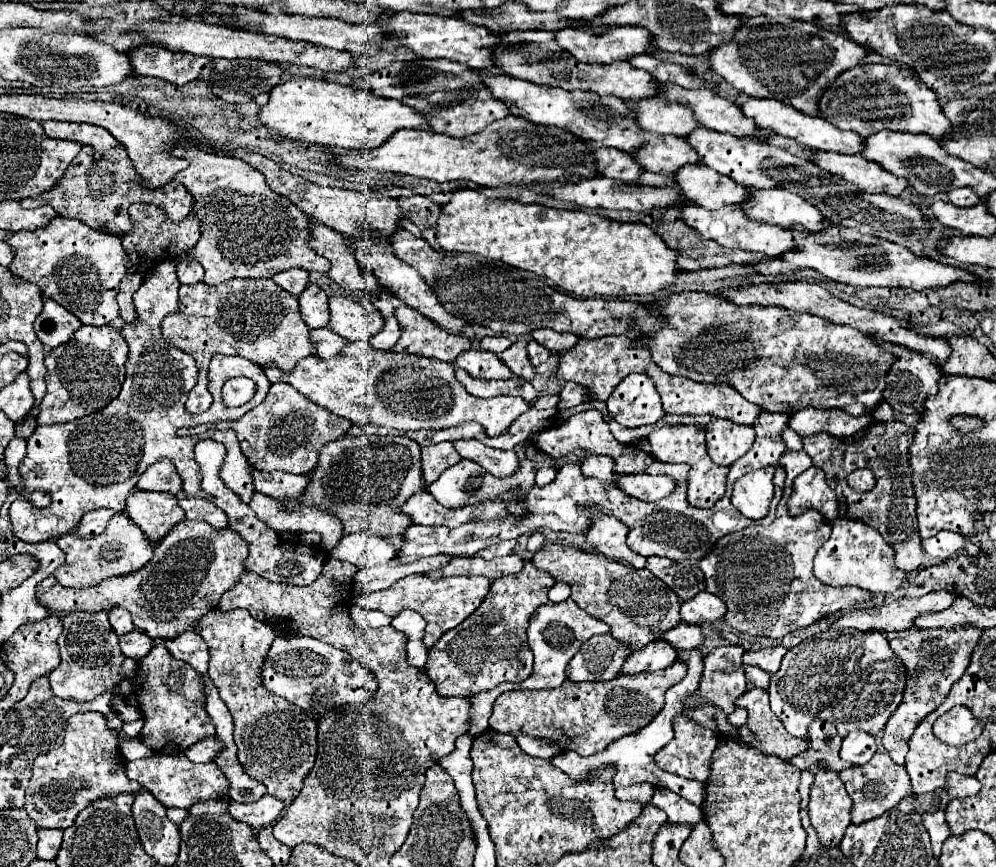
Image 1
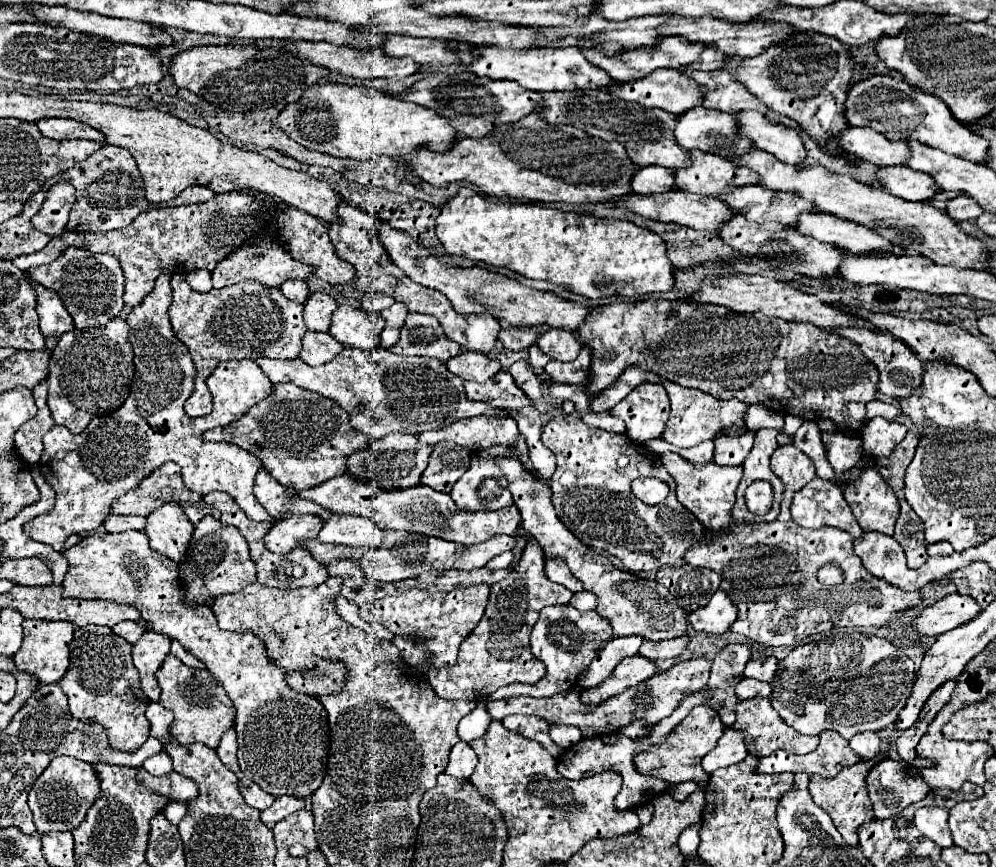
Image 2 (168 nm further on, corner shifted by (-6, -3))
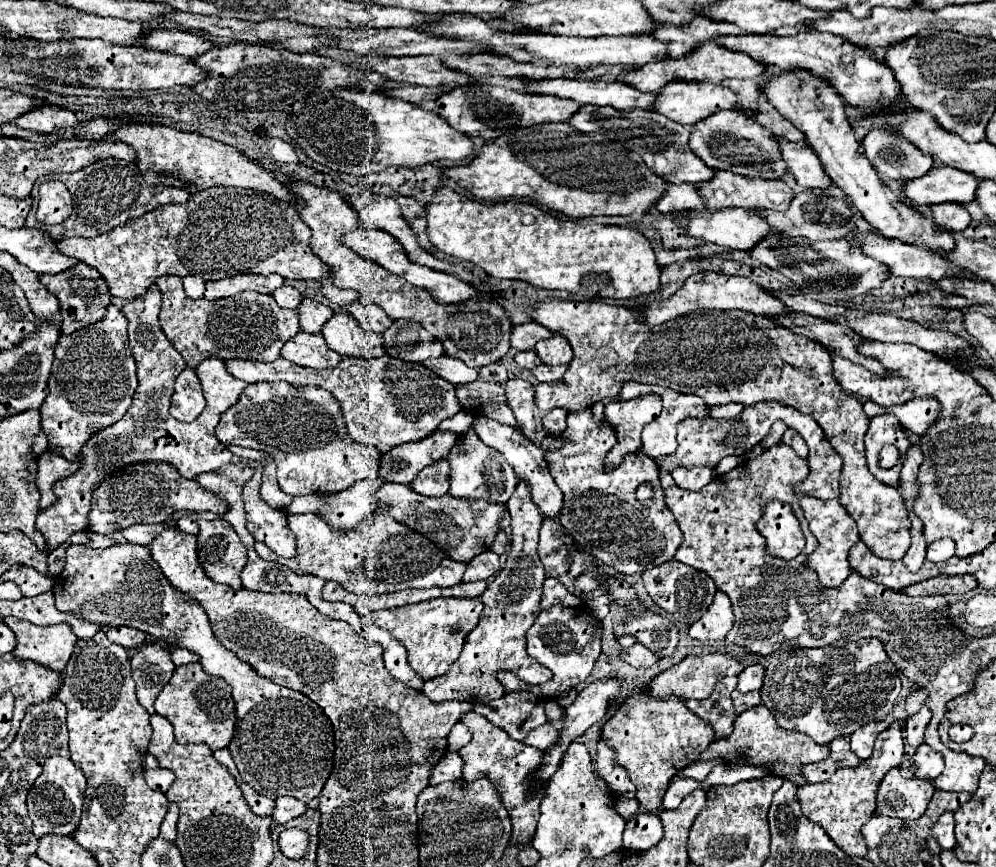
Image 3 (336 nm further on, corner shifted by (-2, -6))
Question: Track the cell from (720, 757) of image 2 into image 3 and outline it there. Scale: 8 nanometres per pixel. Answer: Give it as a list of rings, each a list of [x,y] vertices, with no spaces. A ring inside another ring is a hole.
[[[698,760],[698,762],[694,762],[692,766],[686,766],[686,768],[680,772],[680,776],[688,776],[688,778],[694,778],[694,780],[698,780],[698,782],[704,782],[706,776],[710,774],[710,770],[712,770],[714,766],[718,766],[718,764],[722,764],[722,760]]]

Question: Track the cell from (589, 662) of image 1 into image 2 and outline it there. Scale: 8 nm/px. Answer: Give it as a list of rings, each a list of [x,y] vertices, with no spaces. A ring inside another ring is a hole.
[[[628,635],[628,637],[616,637],[610,639],[594,657],[594,661],[590,663],[590,667],[582,673],[582,677],[578,677],[578,685],[580,687],[592,687],[592,685],[600,685],[612,671],[614,667],[626,659],[638,653],[642,643],[642,637],[638,635]]]

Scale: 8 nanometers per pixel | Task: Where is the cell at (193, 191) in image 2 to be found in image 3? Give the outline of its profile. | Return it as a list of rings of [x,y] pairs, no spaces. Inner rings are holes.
[[[106,158],[106,160],[98,160],[78,172],[70,172],[70,174],[50,174],[46,176],[48,180],[60,180],[68,186],[70,194],[74,196],[74,210],[70,214],[70,218],[62,224],[50,225],[50,228],[44,224],[40,224],[36,220],[36,211],[39,203],[39,187],[44,182],[44,178],[34,182],[32,188],[32,206],[26,218],[25,227],[40,229],[46,234],[50,234],[50,238],[54,242],[60,242],[64,238],[74,238],[74,236],[82,236],[82,238],[94,238],[98,234],[110,232],[112,228],[124,224],[130,218],[138,218],[154,208],[166,206],[166,204],[186,204],[188,200],[188,192],[184,188],[152,188],[144,182],[142,172],[138,170],[138,166],[134,162],[126,162],[126,160],[116,160],[116,158]]]

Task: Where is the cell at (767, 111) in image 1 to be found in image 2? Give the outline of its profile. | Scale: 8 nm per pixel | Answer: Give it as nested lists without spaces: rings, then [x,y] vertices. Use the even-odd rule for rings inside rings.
[[[850,127],[836,137],[846,153],[854,155],[856,159],[870,161],[878,167],[904,165],[906,159],[910,157],[908,141],[890,141],[874,129]]]

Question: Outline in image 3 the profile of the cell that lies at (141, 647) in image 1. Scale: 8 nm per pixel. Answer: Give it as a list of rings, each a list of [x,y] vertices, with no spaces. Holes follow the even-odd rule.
[[[158,644],[142,646],[132,654],[130,664],[132,664],[132,678],[136,682],[138,700],[150,714],[154,714],[154,700],[170,680],[174,670],[170,650]]]

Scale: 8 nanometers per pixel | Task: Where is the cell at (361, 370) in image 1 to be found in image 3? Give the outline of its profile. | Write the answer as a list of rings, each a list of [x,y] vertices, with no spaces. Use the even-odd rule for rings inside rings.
[[[388,354],[372,360],[344,356],[338,366],[322,372],[290,364],[284,358],[274,362],[226,360],[226,366],[230,374],[250,384],[284,380],[292,386],[318,386],[328,390],[342,406],[350,438],[366,446],[376,446],[380,452],[388,452],[398,444],[416,442],[430,436],[444,418],[454,416],[462,408],[456,398],[454,384],[434,376],[434,372],[422,364],[396,360]]]

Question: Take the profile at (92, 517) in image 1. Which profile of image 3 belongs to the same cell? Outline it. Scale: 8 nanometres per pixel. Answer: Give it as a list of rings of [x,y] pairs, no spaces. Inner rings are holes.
[[[134,524],[130,528],[122,528],[120,534],[132,544],[148,546],[164,528],[166,528],[164,524]]]

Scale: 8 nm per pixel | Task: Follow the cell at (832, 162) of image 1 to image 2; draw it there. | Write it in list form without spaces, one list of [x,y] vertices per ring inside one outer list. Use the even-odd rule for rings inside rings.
[[[882,167],[878,177],[892,195],[906,201],[930,201],[942,191],[928,173],[910,167]]]

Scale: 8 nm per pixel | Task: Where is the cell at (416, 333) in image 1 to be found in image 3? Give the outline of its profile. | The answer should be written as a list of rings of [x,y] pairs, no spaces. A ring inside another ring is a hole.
[[[396,320],[384,332],[384,348],[388,356],[406,362],[424,362],[446,354],[442,342],[434,340],[434,336],[430,336],[426,328],[414,320]]]

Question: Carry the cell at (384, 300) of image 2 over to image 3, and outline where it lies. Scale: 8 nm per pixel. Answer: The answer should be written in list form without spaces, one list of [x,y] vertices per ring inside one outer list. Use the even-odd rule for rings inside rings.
[[[328,284],[322,288],[322,294],[338,304],[338,306],[344,306],[344,304],[352,304],[352,302],[358,302],[358,292],[352,292],[352,290],[342,290],[342,288],[336,288],[334,284]]]

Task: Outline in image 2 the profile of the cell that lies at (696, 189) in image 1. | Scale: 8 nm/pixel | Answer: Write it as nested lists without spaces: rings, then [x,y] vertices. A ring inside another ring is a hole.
[[[760,185],[732,189],[722,197],[734,213],[744,215],[748,221],[766,223],[776,221],[786,227],[796,227],[802,213],[818,213],[814,203],[804,201],[798,193],[770,191]]]

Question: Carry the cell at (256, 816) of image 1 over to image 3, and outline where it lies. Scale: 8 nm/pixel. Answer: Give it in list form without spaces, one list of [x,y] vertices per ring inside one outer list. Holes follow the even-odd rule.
[[[290,796],[276,798],[276,808],[274,808],[272,820],[276,824],[286,824],[288,820],[292,820],[296,816],[302,816],[302,812],[306,812],[306,804],[304,802],[296,800],[296,798],[290,798]]]

